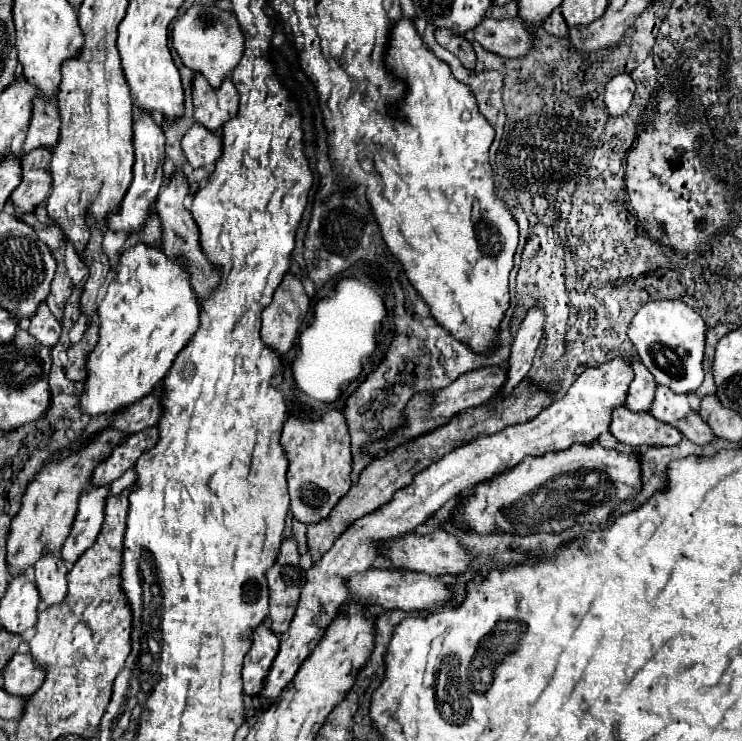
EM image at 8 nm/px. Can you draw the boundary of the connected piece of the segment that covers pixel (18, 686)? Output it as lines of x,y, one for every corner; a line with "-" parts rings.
20,652
8,662
2,674
6,692
30,696
42,686
46,678
46,668
42,668
42,664
38,664
30,652

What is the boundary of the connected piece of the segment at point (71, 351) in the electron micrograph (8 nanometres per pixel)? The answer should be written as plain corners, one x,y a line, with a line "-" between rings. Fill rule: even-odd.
90,326
84,332
82,340
68,348
68,364
64,370
70,380
80,380
80,382
86,380
86,356
90,356
96,342
98,342
96,330
94,330
94,326

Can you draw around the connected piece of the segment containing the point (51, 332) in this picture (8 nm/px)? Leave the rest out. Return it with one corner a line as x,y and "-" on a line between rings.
42,302
42,304
38,306
38,310
36,310
36,314
32,316
28,332
30,332
40,344
44,344
44,346
48,346
48,348
52,348
52,346
58,342
60,332
62,332
62,326
60,326
60,322
54,318
54,314
52,314
50,308
46,306
46,302

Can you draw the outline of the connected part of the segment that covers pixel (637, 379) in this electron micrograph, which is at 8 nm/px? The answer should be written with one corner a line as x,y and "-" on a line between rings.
638,356
632,360
632,366
634,366
636,376
634,376
630,390
628,390
626,408
630,408
632,412
646,412
654,400
654,388
658,384
656,384
654,376
650,376
650,372
638,360

